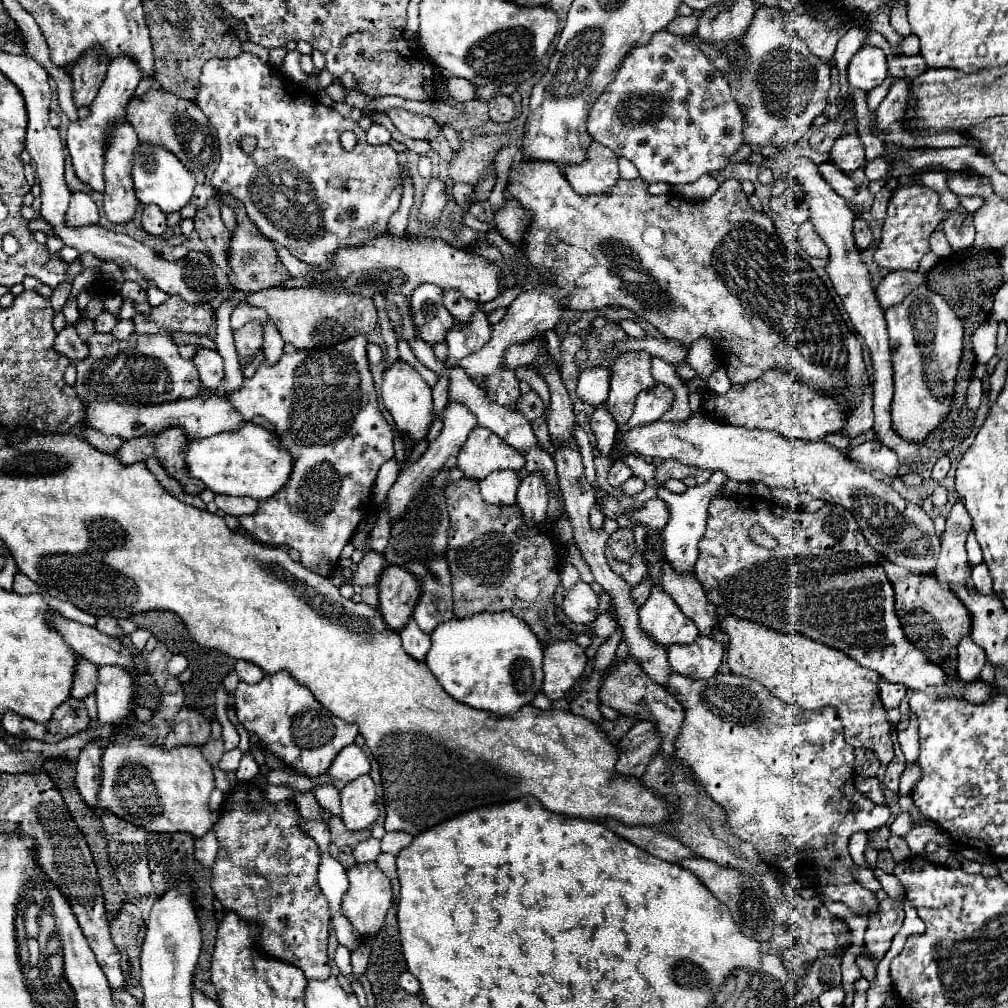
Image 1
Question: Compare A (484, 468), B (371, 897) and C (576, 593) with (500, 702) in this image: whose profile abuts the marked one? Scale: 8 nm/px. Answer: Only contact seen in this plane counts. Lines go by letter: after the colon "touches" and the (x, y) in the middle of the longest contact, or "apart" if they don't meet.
A: apart
B: apart
C: apart

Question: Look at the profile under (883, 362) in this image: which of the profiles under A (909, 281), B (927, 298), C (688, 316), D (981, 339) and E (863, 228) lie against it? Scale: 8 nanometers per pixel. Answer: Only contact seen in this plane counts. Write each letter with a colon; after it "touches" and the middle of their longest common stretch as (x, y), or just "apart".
A: touches (877, 299)
B: touches (893, 386)
C: touches (872, 407)
D: apart
E: touches (852, 234)

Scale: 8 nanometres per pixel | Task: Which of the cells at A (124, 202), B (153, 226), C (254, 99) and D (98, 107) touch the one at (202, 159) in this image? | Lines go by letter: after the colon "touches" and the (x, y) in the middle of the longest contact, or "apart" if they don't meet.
A: touches (134, 131)
B: apart
C: touches (206, 117)
D: touches (127, 107)

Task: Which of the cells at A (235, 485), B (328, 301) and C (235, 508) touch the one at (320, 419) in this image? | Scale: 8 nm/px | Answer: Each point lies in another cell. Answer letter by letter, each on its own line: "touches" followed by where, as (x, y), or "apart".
A: touches (291, 466)
B: touches (334, 344)
C: touches (251, 514)

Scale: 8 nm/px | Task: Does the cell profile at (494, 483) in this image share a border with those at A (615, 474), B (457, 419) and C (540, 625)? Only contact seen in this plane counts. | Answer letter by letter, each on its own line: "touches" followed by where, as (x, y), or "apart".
A: apart
B: apart
C: touches (491, 503)

